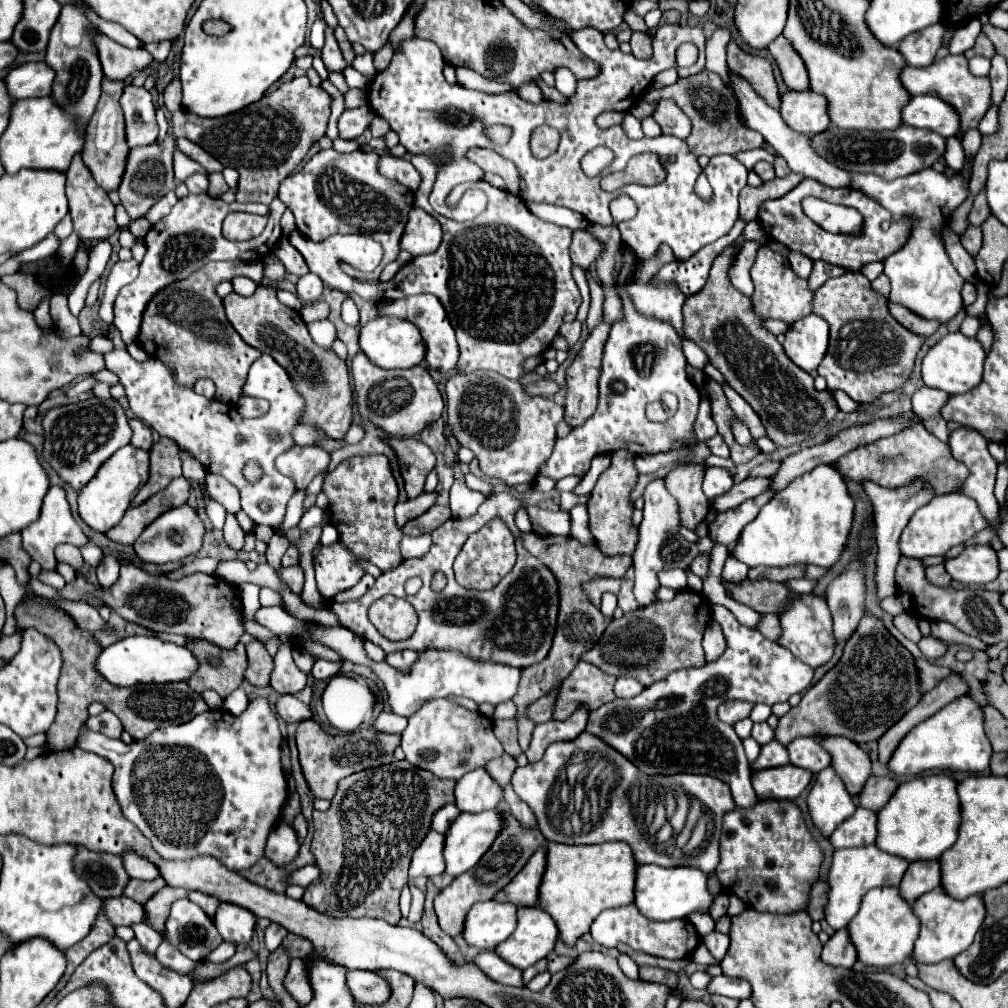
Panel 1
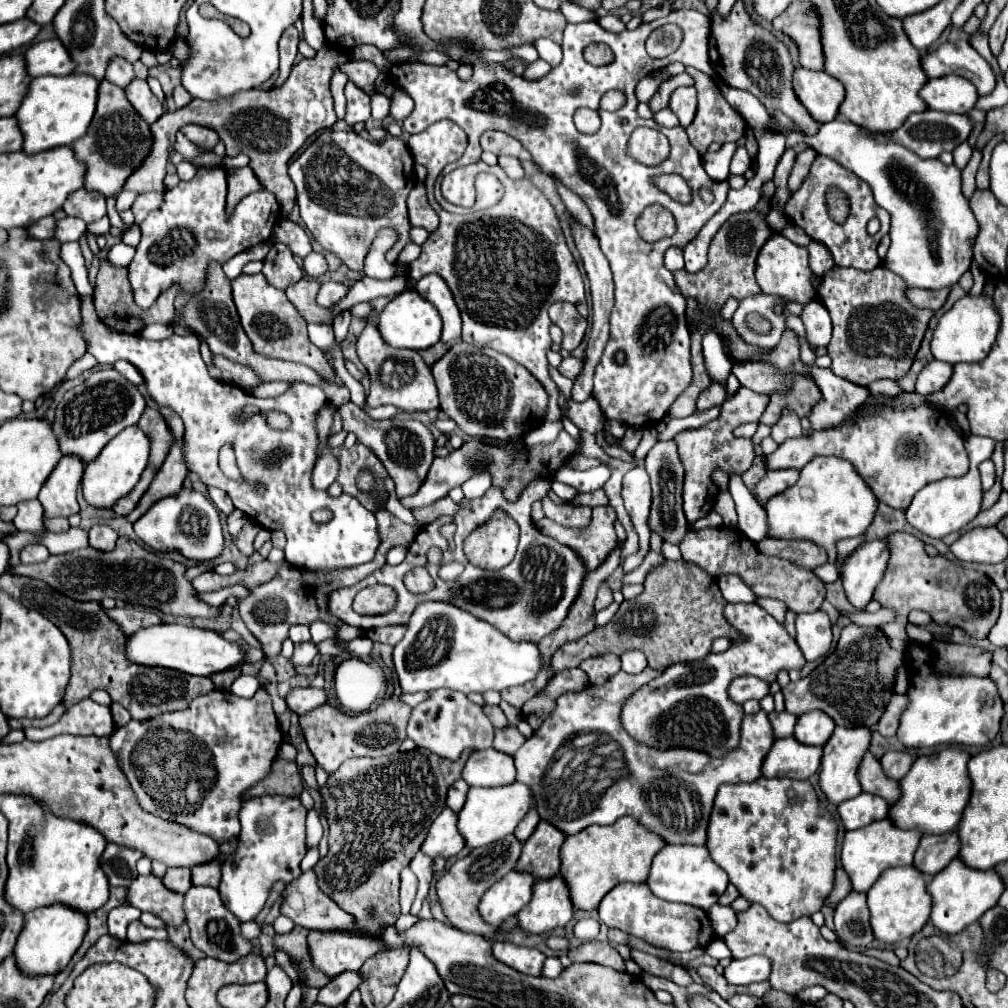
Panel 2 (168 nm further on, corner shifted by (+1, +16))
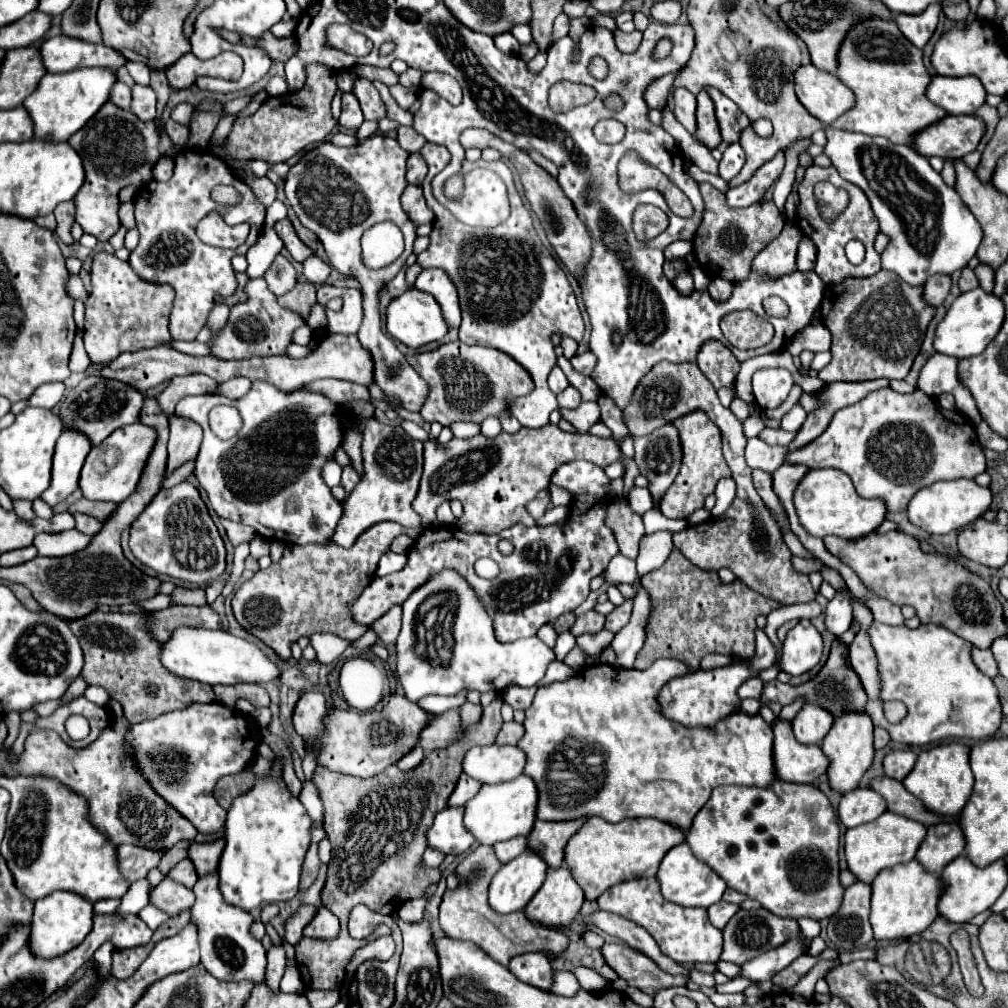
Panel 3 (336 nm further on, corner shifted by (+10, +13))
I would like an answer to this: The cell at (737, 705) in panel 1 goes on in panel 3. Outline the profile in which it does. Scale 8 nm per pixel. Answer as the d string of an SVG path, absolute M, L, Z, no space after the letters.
M751 677L737 689L737 695L739 699L747 699L747 697L761 699L761 691L763 691L763 681L759 677Z

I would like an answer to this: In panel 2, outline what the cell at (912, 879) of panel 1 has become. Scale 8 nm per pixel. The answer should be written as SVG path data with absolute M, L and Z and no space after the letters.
M956 830L940 836L926 834L916 850L914 866L928 878L932 878L942 868L946 868L958 856L958 852L960 852L960 838Z

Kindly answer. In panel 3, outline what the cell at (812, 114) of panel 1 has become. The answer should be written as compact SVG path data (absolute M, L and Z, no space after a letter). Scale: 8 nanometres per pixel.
M801 65L795 71L795 93L803 107L829 125L839 115L853 107L853 93L833 73L815 69L813 65Z

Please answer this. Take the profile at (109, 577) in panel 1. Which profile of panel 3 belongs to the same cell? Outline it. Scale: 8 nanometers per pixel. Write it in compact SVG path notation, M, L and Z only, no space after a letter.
M75 513L73 515L75 517L75 521L77 521L77 531L81 531L81 533L85 533L85 535L97 535L97 531L101 531L101 523L97 521L97 519L93 519L93 517L89 517L89 515L83 515L83 513Z

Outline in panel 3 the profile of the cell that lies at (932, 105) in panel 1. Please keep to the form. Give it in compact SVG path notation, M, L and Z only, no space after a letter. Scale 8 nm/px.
M933 75L925 95L949 115L969 115L985 103L987 93L977 77Z

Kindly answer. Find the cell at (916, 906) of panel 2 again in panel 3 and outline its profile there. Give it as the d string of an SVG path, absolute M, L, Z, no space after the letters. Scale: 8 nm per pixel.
M917 861L895 865L877 875L871 883L871 927L877 941L911 937L925 931L937 917L937 897L943 891L941 877L927 873Z

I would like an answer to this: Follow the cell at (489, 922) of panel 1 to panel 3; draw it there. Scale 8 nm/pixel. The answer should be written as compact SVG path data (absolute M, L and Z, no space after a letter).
M525 851L513 861L505 863L489 885L491 909L497 913L521 911L543 885L545 873L545 861L533 851Z

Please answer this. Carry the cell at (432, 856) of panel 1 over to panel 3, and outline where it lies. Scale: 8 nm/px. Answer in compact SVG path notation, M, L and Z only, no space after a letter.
M445 807L435 815L431 829L427 831L429 847L443 851L445 855L461 855L475 841L473 835L463 827L463 807Z

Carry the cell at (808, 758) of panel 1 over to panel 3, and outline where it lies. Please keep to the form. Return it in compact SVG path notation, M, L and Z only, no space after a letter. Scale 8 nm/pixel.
M803 705L791 721L793 735L803 745L819 745L833 725L833 715L815 705Z

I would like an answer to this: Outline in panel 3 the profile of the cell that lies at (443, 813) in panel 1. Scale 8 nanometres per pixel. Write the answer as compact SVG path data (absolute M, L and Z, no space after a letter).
M463 773L463 775L459 777L459 781L457 781L453 793L449 795L447 805L449 805L449 807L463 807L463 805L479 791L479 787L481 787L479 781L471 779L471 777L467 777L467 775Z

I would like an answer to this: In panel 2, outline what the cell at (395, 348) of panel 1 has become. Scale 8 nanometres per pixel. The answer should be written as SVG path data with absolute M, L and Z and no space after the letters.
M408 288L402 294L398 294L386 308L380 312L380 332L388 344L394 348L410 348L410 350L424 350L440 342L442 334L442 318L438 310L422 298L416 290Z

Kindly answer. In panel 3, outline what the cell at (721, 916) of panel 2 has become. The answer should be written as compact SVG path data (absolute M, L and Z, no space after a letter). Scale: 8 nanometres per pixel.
M719 901L719 903L715 903L713 907L707 909L707 915L709 915L709 921L711 921L717 929L723 929L723 927L729 923L729 919L737 913L737 909L739 909L739 905Z

